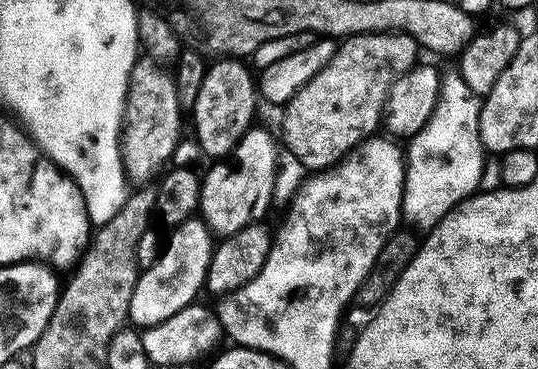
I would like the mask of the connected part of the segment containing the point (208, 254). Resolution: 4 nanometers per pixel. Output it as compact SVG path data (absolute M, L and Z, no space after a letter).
M185 220L168 235L169 245L166 243L160 249L157 261L138 275L137 285L131 294L129 320L141 330L155 327L192 305L198 299L197 291L200 290L209 268L211 269L215 240L205 220Z

